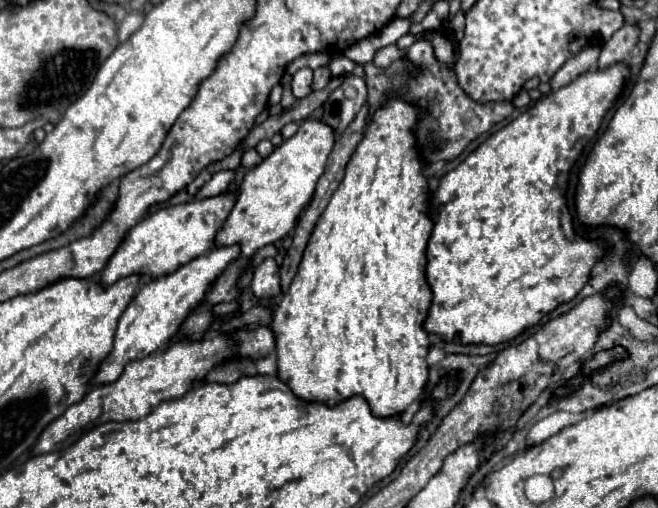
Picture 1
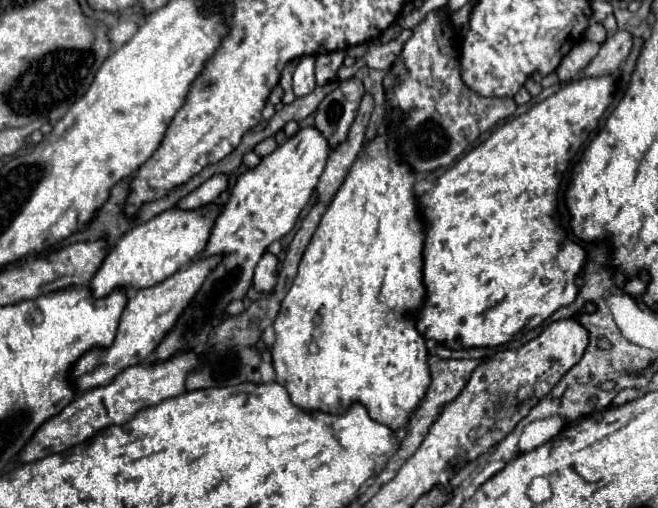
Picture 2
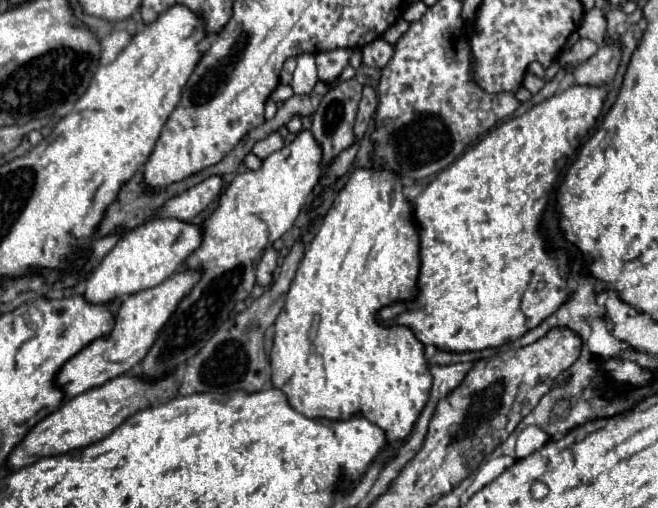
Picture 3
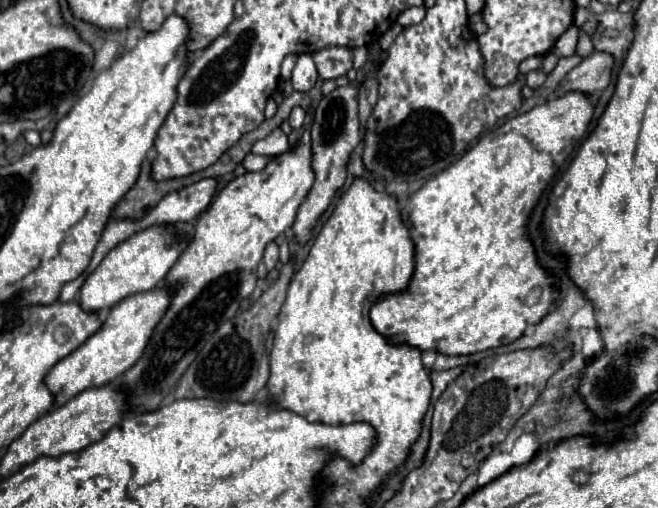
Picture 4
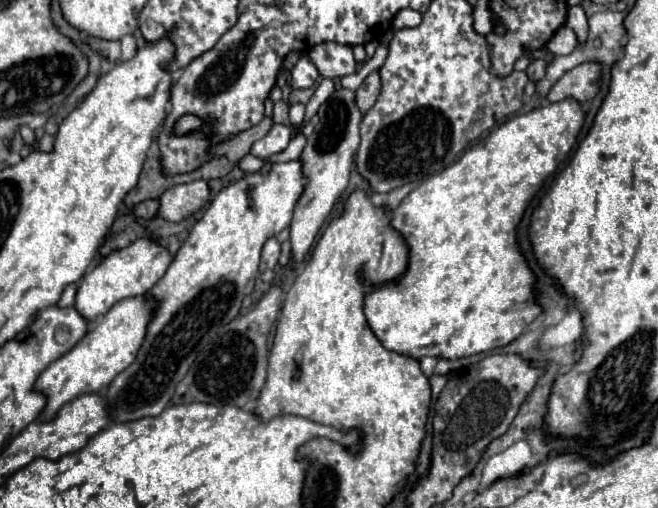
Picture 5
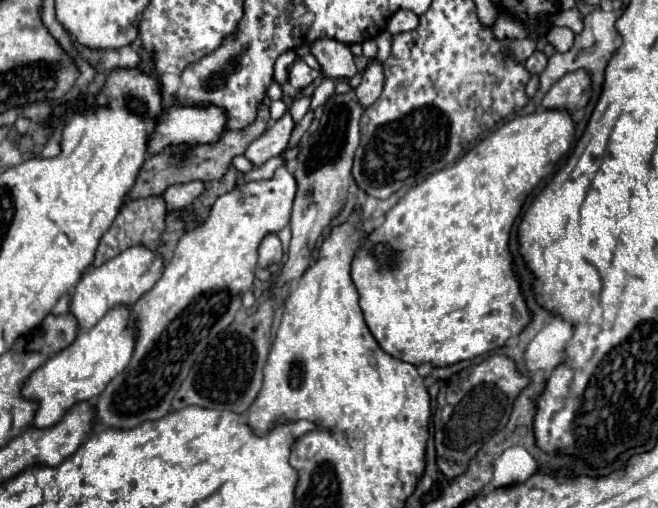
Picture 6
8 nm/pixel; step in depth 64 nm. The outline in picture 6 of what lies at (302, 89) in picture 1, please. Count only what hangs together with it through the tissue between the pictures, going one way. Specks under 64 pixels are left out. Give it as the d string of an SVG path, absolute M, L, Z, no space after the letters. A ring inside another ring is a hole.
M296 60L290 68L290 74L288 74L288 82L296 88L296 90L302 90L306 88L308 84L312 84L318 76L318 70L310 68L304 60Z

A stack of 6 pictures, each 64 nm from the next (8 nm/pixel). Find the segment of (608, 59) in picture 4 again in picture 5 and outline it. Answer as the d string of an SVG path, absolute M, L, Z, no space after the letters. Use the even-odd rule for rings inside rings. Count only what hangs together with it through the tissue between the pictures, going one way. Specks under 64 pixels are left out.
M596 60L584 62L566 72L556 82L556 86L548 94L548 100L550 102L558 102L564 98L576 98L578 102L592 100L600 90L600 82L602 82L602 64L596 64Z

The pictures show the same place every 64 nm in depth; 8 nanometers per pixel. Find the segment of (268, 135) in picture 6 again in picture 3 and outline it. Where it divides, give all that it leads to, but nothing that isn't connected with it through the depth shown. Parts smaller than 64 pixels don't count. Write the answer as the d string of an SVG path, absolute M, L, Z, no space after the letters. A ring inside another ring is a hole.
M274 132L274 134L270 134L268 138L264 138L264 140L260 140L254 148L252 148L252 152L258 156L258 158L266 158L266 156L270 156L272 152L276 152L276 150L280 150L284 146L284 140L282 140L282 136L278 134L278 132Z

